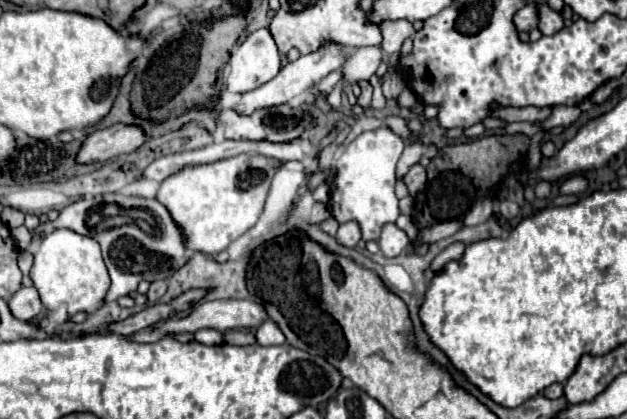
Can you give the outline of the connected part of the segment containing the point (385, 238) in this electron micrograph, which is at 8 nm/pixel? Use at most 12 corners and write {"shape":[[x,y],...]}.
{"shape":[[388,222],[378,244],[384,256],[394,258],[410,240],[394,222]]}

